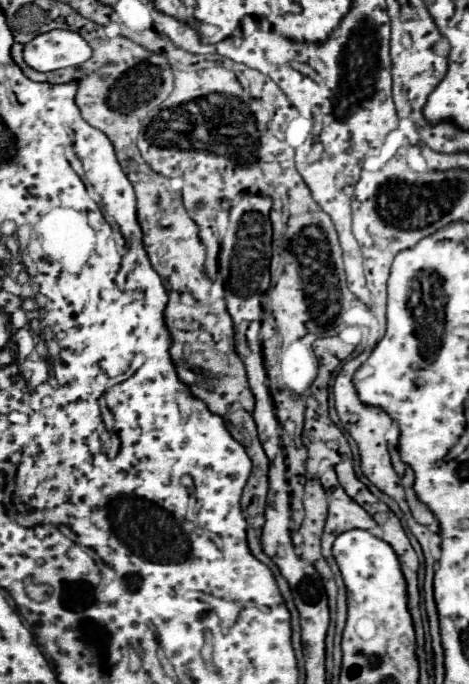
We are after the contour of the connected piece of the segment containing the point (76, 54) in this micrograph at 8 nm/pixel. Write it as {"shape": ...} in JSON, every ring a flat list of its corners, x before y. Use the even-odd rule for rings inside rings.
{"shape":[[51,30,25,46,25,62,39,72,81,66,91,54,91,46,71,30]]}

